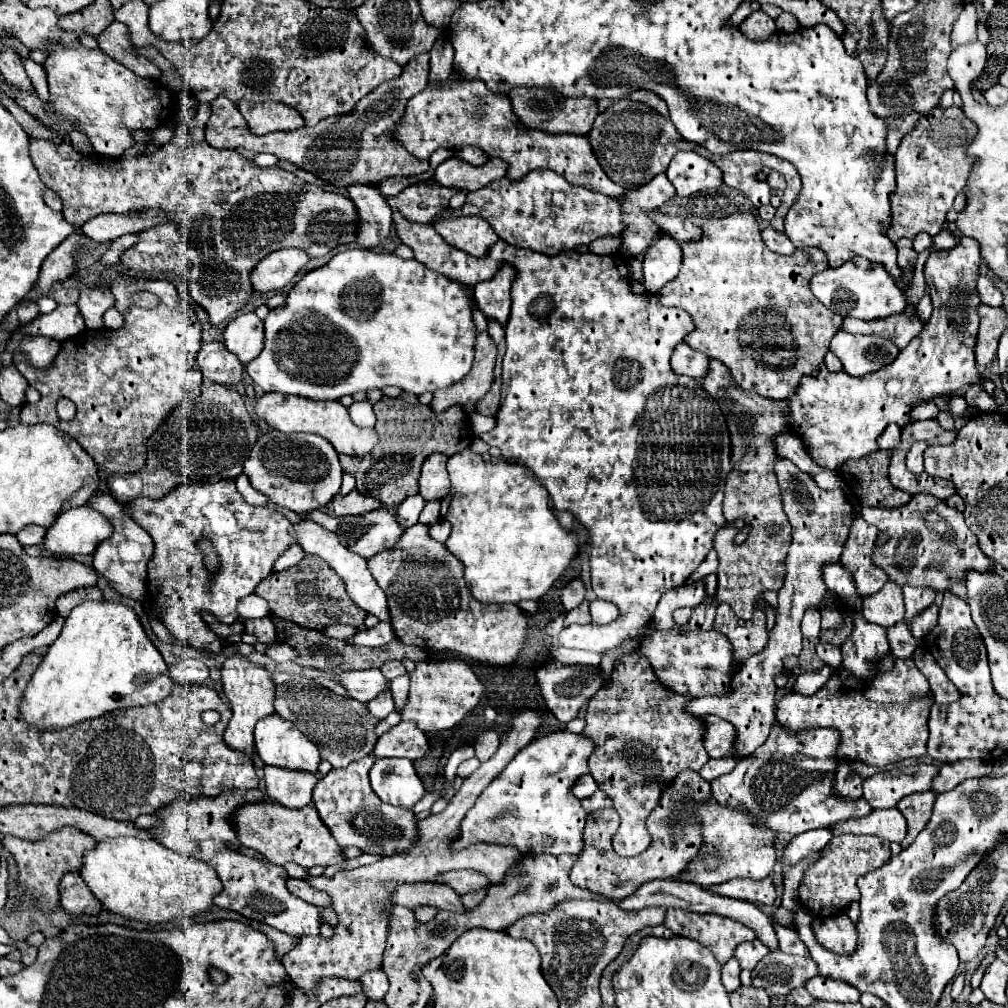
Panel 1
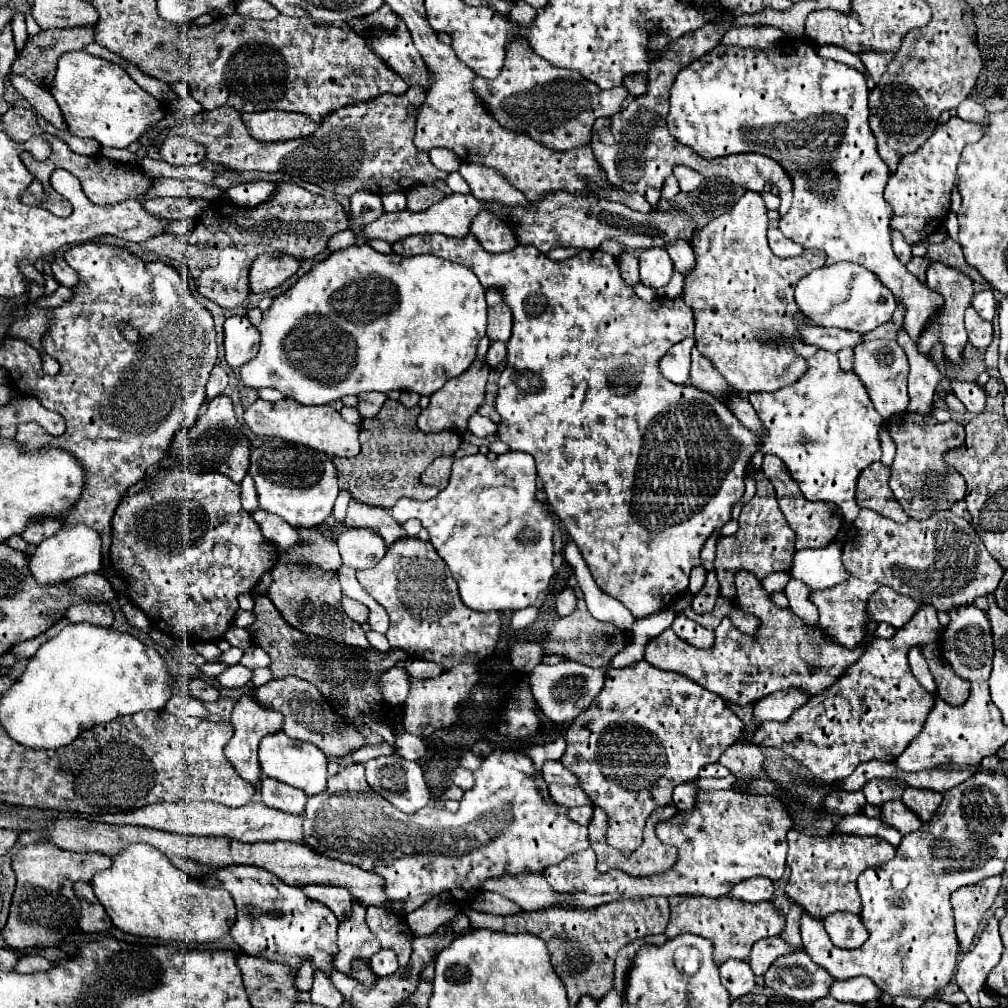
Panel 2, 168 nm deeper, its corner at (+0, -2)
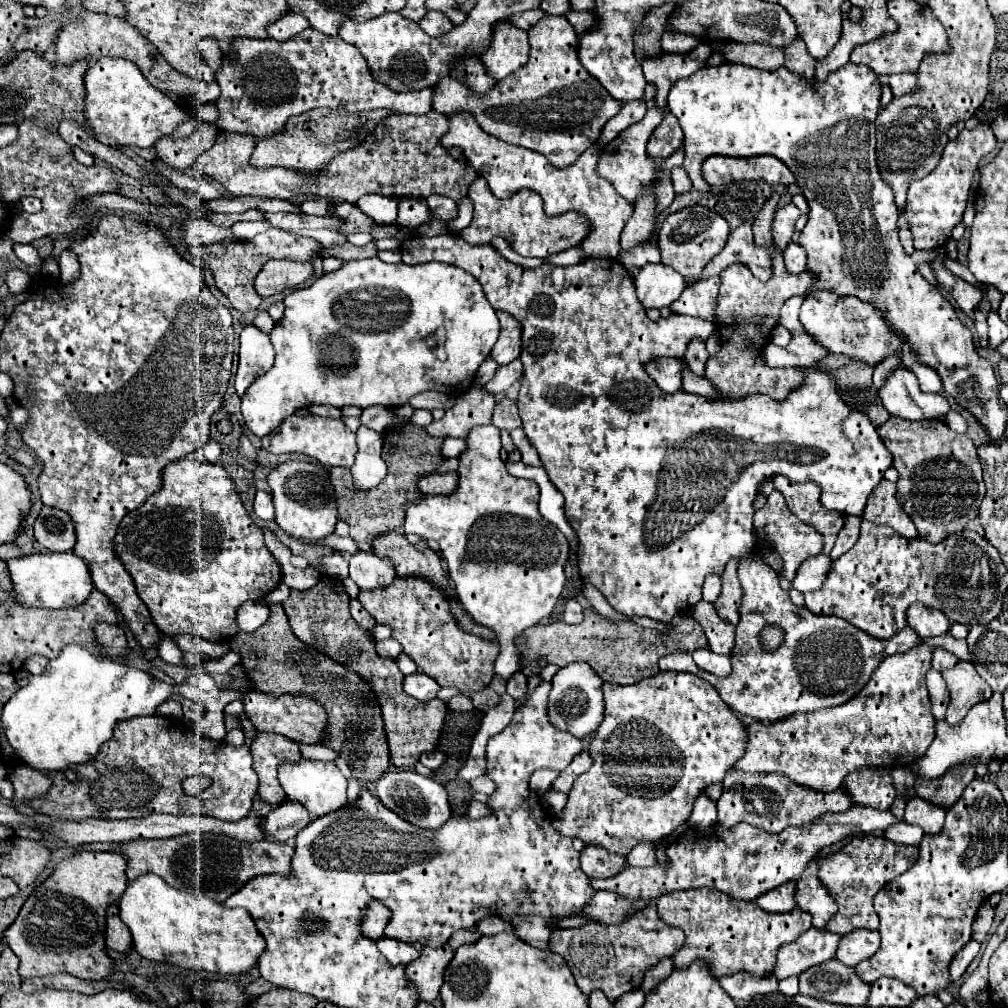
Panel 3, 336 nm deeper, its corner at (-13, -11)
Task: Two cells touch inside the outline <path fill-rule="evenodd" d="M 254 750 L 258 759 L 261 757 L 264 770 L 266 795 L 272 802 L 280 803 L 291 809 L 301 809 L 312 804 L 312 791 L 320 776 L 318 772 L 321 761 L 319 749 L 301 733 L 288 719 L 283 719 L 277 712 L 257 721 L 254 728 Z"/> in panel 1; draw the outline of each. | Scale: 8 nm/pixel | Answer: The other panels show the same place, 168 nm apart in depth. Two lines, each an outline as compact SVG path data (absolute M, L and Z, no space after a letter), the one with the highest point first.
M277 712L271 716L263 717L257 721L254 728L254 750L258 759L261 757L261 765L274 766L276 768L292 769L302 772L318 772L321 761L319 749L301 733L288 719L283 719Z
M261 766L265 773L266 795L272 802L291 809L301 809L312 804L312 791L320 779L319 772Z

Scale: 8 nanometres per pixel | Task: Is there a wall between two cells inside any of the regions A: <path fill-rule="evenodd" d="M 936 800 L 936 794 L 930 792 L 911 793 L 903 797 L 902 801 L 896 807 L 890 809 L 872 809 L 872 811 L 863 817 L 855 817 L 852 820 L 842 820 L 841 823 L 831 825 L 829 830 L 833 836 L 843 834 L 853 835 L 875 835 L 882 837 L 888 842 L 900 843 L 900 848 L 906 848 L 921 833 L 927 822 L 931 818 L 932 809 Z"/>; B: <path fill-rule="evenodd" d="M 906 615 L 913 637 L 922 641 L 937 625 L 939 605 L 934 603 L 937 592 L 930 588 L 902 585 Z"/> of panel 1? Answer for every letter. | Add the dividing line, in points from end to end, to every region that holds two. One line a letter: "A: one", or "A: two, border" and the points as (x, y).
A: two, border (895, 808), (906, 822), (906, 834), (900, 843)
B: two, border (933, 603), (919, 612), (910, 623)

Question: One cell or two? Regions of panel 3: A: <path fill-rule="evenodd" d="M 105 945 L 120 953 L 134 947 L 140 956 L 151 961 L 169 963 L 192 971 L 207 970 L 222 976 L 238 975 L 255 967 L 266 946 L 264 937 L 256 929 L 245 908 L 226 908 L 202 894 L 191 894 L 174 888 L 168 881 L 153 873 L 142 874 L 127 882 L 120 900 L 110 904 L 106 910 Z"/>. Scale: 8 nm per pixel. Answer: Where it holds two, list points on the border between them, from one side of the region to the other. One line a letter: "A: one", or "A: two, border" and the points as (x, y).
A: two, border (117, 903), (119, 919), (130, 932), (133, 946)

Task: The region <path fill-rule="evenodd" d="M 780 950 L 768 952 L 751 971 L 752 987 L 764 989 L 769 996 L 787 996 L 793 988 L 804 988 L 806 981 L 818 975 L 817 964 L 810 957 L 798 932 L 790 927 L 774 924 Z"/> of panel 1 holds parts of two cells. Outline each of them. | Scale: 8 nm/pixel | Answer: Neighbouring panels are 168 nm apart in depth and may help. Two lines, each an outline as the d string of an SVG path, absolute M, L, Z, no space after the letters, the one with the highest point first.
M776 923L774 924L774 929L781 952L800 957L810 956L808 948L803 944L796 930L786 926L780 926Z
M780 950L768 952L751 971L752 987L764 989L769 996L787 996L793 988L804 988L806 981L818 975L810 956L800 957Z

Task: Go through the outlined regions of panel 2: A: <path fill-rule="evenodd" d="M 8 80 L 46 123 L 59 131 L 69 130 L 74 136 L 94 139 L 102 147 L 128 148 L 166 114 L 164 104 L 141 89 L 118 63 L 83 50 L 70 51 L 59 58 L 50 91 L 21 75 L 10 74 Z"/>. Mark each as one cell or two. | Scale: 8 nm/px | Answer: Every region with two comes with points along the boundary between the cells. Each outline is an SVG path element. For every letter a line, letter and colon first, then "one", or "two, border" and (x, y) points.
A: two, border (50, 91), (59, 110), (68, 129)

